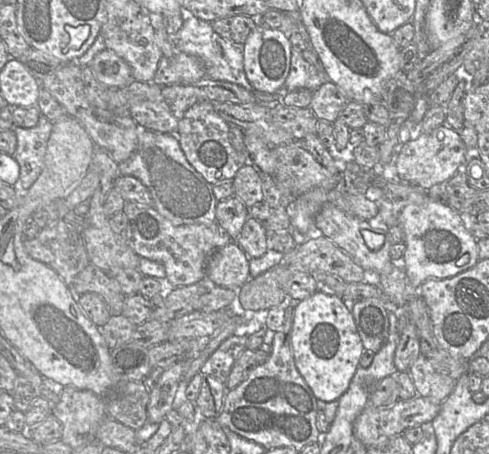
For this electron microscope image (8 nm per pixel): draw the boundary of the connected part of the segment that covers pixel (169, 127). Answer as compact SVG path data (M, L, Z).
M167 101L133 103L130 105L129 113L140 128L176 135L179 120L172 115Z

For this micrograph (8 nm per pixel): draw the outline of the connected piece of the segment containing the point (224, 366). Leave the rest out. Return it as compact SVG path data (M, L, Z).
M232 335L223 341L202 366L202 375L213 376L225 384L235 360L246 349L246 339L245 335Z

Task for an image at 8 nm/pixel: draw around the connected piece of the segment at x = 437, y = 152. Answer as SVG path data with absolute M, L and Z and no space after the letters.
M439 126L431 133L422 133L415 140L409 140L399 147L396 168L401 181L416 185L423 190L428 190L434 185L447 182L459 169L460 166L467 165L466 147L461 140L459 132L448 126Z

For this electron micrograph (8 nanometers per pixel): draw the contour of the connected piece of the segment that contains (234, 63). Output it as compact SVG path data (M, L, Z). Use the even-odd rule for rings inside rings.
M183 15L184 23L177 34L174 44L176 51L197 57L202 61L206 70L207 79L226 81L242 86L251 92L258 103L280 103L281 94L271 95L256 90L248 81L244 71L244 57L242 46L233 44L218 35L212 24L190 15Z

